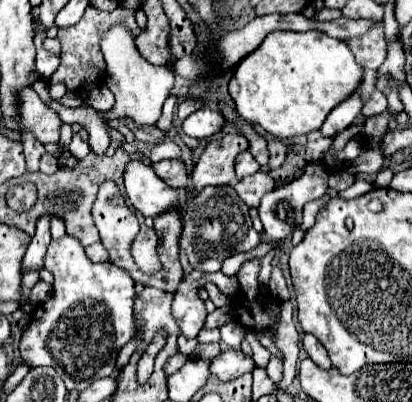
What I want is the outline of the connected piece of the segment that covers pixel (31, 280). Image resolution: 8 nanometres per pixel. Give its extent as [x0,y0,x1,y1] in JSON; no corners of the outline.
[20,270,40,306]

